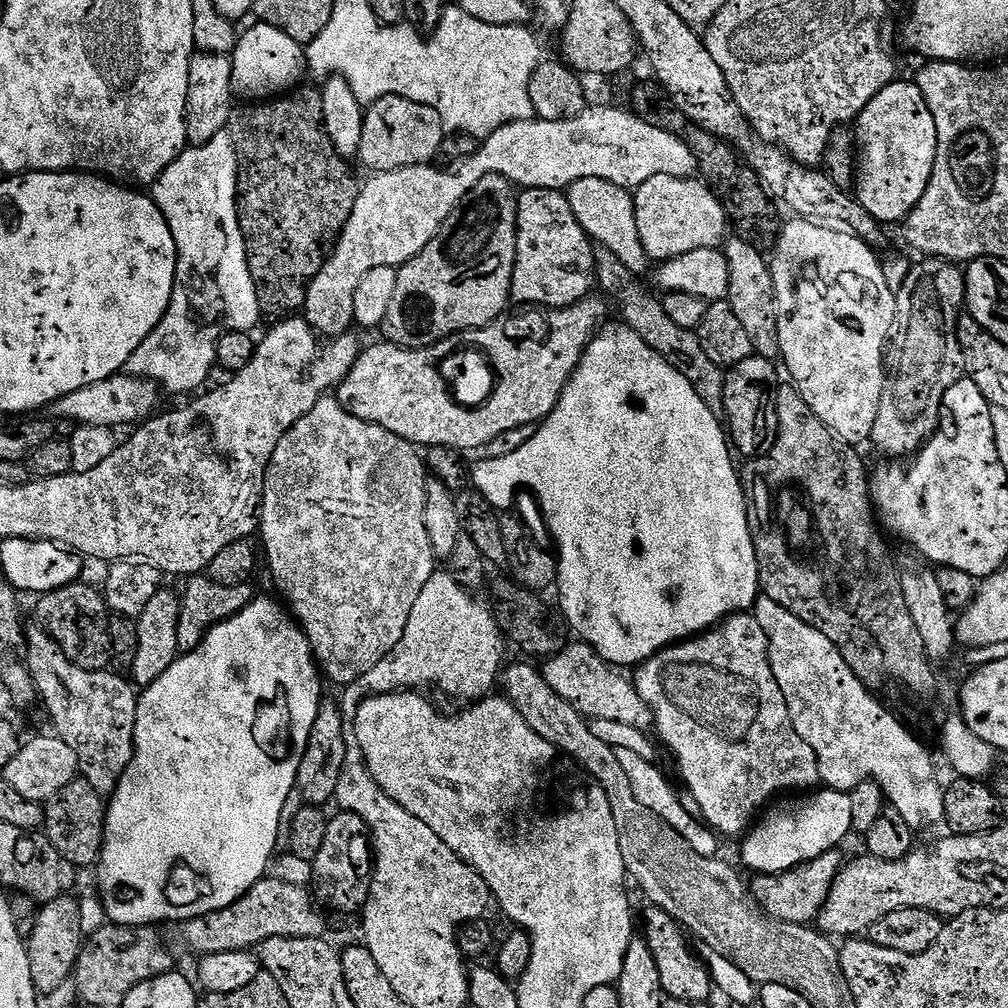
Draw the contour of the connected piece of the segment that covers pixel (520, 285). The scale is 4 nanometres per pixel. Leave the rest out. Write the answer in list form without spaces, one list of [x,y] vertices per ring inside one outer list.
[[[525,188],[516,198],[516,265],[512,300],[523,306],[569,308],[594,288],[596,252],[563,191]]]

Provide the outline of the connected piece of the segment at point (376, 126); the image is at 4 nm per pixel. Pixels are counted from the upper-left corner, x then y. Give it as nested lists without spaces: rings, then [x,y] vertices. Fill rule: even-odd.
[[[387,96],[367,105],[358,160],[359,163],[364,163],[369,168],[367,171],[372,174],[413,168],[419,164],[431,165],[445,135],[442,118],[431,104],[419,104],[401,96]]]

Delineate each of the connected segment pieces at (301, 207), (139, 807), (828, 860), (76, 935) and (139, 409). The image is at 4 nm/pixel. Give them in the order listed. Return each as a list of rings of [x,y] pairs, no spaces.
[[[301,86],[291,94],[267,102],[233,107],[226,131],[236,147],[236,165],[240,167],[236,219],[244,232],[248,269],[258,294],[260,315],[276,322],[303,309],[310,282],[332,255],[339,234],[354,210],[361,185],[352,177],[348,165],[351,163],[334,150],[334,142],[326,134],[322,98],[315,87]]]
[[[263,598],[251,600],[238,614],[234,614],[229,620],[223,620],[222,623],[214,625],[214,627],[204,635],[204,641],[202,641],[194,651],[177,655],[176,661],[170,666],[170,670],[166,670],[166,674],[162,674],[162,678],[158,678],[153,684],[147,685],[147,687],[139,693],[136,702],[134,754],[132,755],[130,766],[126,766],[126,770],[120,775],[120,781],[118,782],[116,791],[112,793],[106,804],[104,849],[100,852],[100,863],[98,865],[98,871],[100,871],[100,896],[104,899],[104,912],[108,915],[107,919],[111,921],[111,923],[142,928],[145,926],[160,926],[163,920],[176,920],[175,922],[193,920],[199,916],[210,914],[214,910],[222,910],[226,906],[230,906],[235,900],[245,896],[258,881],[265,879],[267,872],[264,871],[266,871],[267,868],[269,871],[270,865],[274,860],[274,853],[277,851],[277,849],[275,850],[276,839],[278,839],[279,836],[281,839],[282,836],[280,819],[284,816],[284,807],[288,804],[288,795],[293,795],[296,786],[298,766],[302,762],[302,754],[306,750],[306,742],[310,738],[310,730],[314,726],[314,718],[318,718],[318,710],[322,703],[322,697],[320,697],[320,680],[322,681],[322,673],[316,663],[316,657],[312,655],[310,642],[306,638],[306,634],[301,630],[300,625],[296,623],[291,611],[289,611],[283,603],[280,604],[275,604],[272,600],[263,600]]]
[[[836,850],[824,852],[808,864],[799,864],[797,868],[769,876],[757,875],[753,879],[756,881],[751,881],[750,891],[759,911],[763,912],[765,916],[771,916],[773,920],[781,920],[787,924],[811,925],[813,922],[819,921],[822,906],[842,867],[840,854]]]
[[[75,895],[60,896],[43,905],[36,913],[34,934],[27,937],[26,947],[30,958],[30,978],[34,978],[37,993],[56,994],[64,983],[73,979],[80,949],[86,939],[84,916]]]
[[[117,374],[102,382],[82,386],[82,390],[74,390],[74,394],[61,396],[51,405],[50,412],[53,412],[51,413],[53,417],[61,416],[64,420],[73,420],[71,423],[76,426],[89,424],[116,430],[119,429],[119,424],[136,426],[149,419],[157,411],[156,399],[159,396],[162,396],[162,388],[156,381],[143,376]]]

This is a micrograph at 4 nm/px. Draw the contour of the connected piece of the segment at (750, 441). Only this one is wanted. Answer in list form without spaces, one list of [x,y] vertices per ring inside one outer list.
[[[753,354],[746,362],[738,362],[727,369],[724,378],[724,411],[726,432],[730,444],[744,456],[764,456],[771,453],[778,434],[778,406],[776,391],[780,389],[782,377],[776,373],[777,365],[771,360]]]

